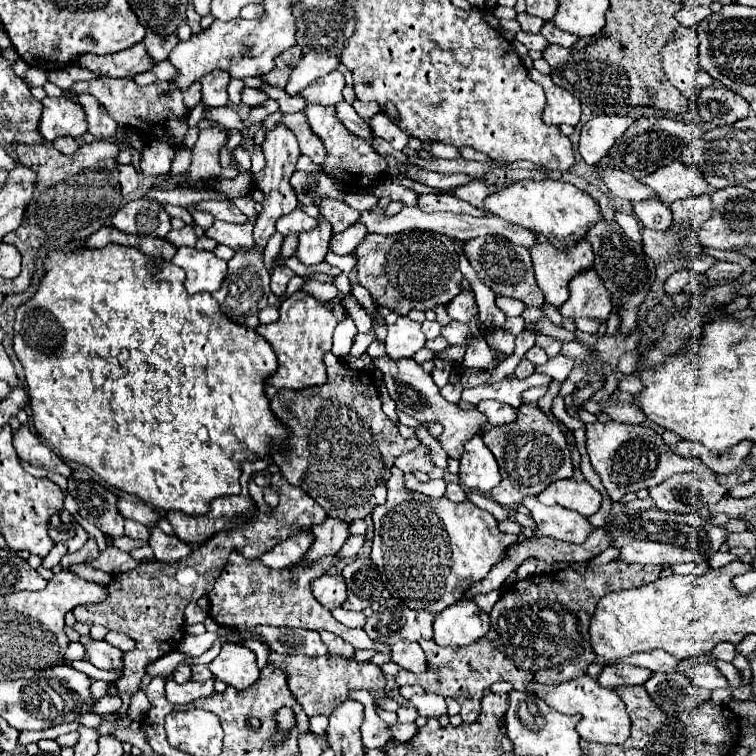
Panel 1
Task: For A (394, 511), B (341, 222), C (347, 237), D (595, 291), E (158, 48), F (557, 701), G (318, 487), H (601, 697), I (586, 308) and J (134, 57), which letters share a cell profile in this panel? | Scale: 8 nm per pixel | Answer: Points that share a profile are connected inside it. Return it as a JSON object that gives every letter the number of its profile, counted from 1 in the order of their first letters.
{"A":1,"B":2,"C":3,"D":4,"E":5,"F":6,"G":7,"H":6,"I":4,"J":8}

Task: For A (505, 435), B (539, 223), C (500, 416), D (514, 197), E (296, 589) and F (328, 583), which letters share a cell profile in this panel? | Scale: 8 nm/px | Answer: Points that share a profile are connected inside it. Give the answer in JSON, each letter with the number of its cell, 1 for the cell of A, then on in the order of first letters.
{"A":1,"B":2,"C":3,"D":2,"E":4,"F":5}

